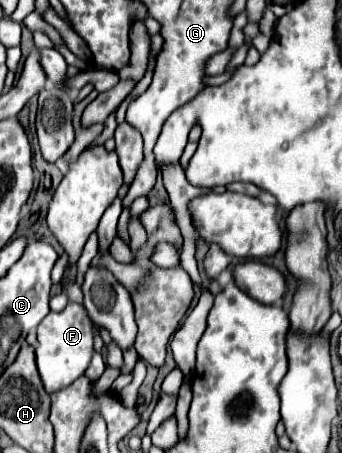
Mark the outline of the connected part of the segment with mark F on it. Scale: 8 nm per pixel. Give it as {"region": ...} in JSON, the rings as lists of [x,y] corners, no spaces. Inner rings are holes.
{"region":[[[69,301],[61,313],[49,313],[37,327],[37,367],[47,393],[55,393],[79,379],[89,367],[93,353],[93,321],[87,311]]]}

